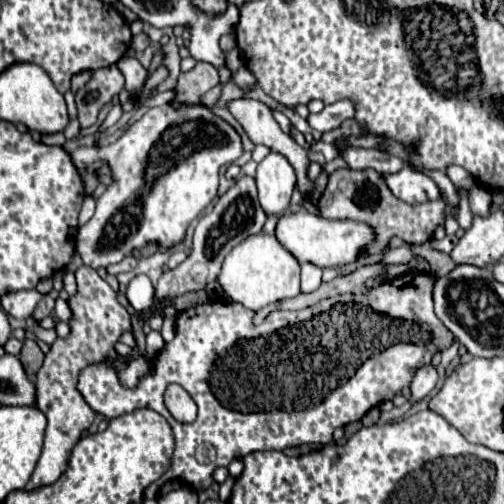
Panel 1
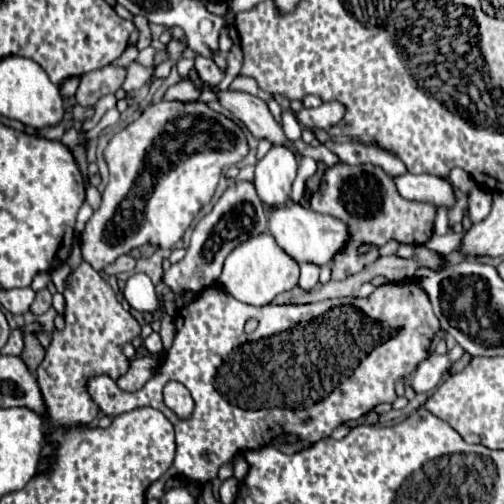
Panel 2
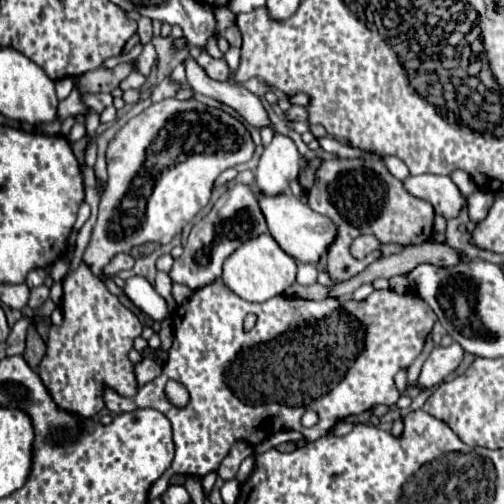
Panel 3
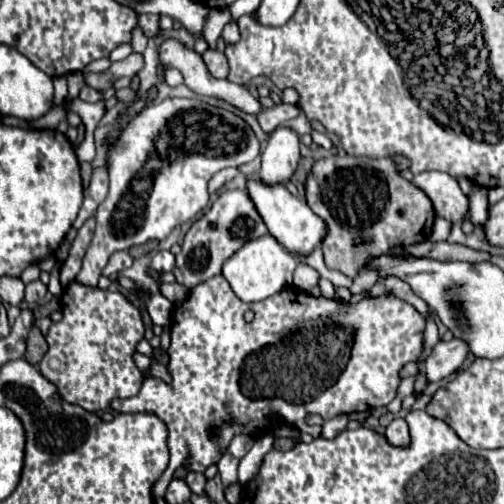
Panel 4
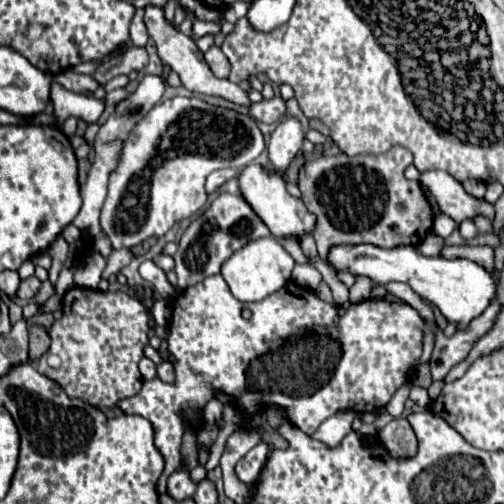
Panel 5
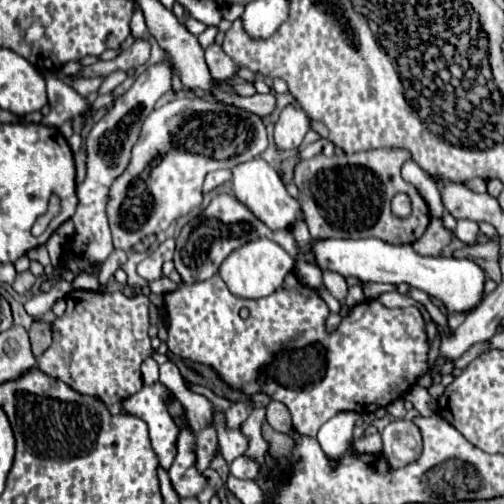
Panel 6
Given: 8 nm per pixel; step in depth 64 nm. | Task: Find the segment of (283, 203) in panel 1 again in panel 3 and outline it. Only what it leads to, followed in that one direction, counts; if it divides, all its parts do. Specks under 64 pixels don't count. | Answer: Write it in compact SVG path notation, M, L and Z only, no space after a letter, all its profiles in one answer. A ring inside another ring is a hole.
M276 132L272 142L264 148L256 168L256 186L264 194L280 194L288 190L290 180L296 180L302 164L296 144L290 136Z

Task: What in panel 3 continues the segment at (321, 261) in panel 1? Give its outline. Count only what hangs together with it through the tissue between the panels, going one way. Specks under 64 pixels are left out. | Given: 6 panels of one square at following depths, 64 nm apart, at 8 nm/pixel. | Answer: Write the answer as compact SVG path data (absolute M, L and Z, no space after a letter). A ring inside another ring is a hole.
M260 192L258 204L260 204L260 210L266 218L266 224L268 224L272 238L280 244L280 248L286 254L290 254L298 262L312 262L314 264L328 250L328 244L332 244L332 240L336 238L336 226L332 224L332 220L312 212L312 208L308 208L308 204L304 204L300 198L296 198L290 192L282 192L276 196L268 196L268 194Z

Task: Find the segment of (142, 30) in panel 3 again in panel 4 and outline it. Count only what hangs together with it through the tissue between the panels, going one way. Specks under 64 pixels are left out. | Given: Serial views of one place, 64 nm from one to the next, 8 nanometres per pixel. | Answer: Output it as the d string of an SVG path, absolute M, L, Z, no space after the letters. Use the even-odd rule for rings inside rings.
M142 14L138 18L138 24L144 30L147 38L154 38L160 34L160 16L158 14Z

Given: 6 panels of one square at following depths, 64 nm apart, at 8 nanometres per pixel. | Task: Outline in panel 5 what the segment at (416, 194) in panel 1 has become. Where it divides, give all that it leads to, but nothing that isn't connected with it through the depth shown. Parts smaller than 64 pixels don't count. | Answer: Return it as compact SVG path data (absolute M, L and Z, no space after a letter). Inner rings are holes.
M422 172L420 182L434 194L440 210L456 222L462 222L466 218L474 220L476 216L494 220L494 204L468 194L458 180L448 176L448 172Z

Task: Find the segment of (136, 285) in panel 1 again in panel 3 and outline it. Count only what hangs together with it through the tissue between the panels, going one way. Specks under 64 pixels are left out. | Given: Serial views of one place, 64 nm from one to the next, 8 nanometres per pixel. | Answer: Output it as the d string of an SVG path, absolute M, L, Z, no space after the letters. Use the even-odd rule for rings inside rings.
M130 278L130 280L126 280L124 282L124 292L152 320L162 322L162 320L166 320L170 316L166 300L144 278Z

